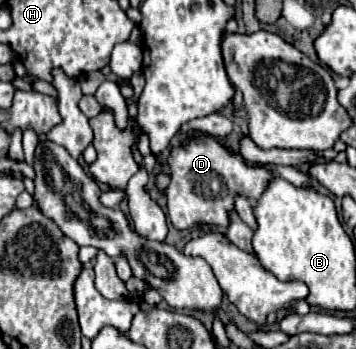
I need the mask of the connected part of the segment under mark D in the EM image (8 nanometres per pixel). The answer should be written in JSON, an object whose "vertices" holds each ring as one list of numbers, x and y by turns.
{"vertices":[[196,134,182,146,176,146,168,158,168,166,172,176,168,186,168,210,170,222,178,230,202,222,214,224,216,228,230,226,230,210,234,210,236,196,242,194,256,202,262,190,266,190,266,182,274,178,266,166,248,166,240,154,226,150,224,144,206,134]]}

